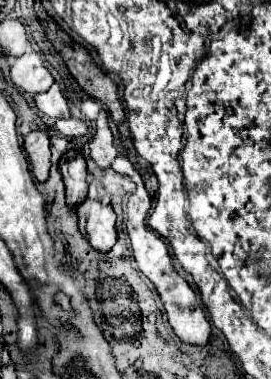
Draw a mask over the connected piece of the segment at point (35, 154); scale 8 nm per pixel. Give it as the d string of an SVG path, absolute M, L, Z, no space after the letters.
M35 130L35 132L29 132L27 136L23 136L23 148L29 156L29 162L31 162L31 170L33 170L33 176L39 180L39 182L45 182L49 178L49 158L51 158L51 150L49 150L49 136L41 130Z

